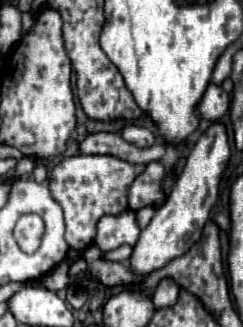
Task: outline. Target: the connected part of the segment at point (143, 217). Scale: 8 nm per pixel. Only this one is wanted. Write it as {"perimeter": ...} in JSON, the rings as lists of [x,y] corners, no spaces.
{"perimeter":[[[149,205],[149,207],[143,207],[143,209],[135,211],[135,221],[137,221],[137,225],[139,225],[141,229],[145,229],[145,227],[149,225],[151,217],[155,215],[155,211],[157,211],[157,207],[153,207],[153,205]]]}

